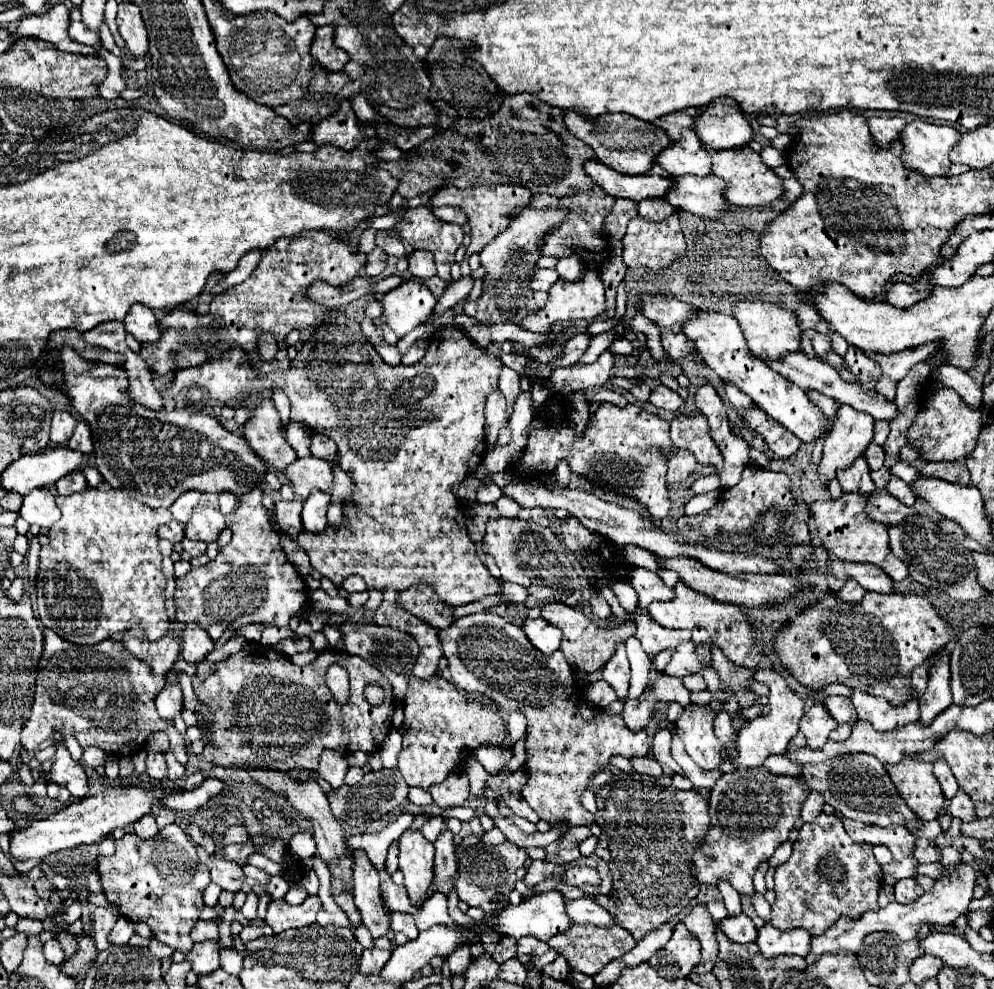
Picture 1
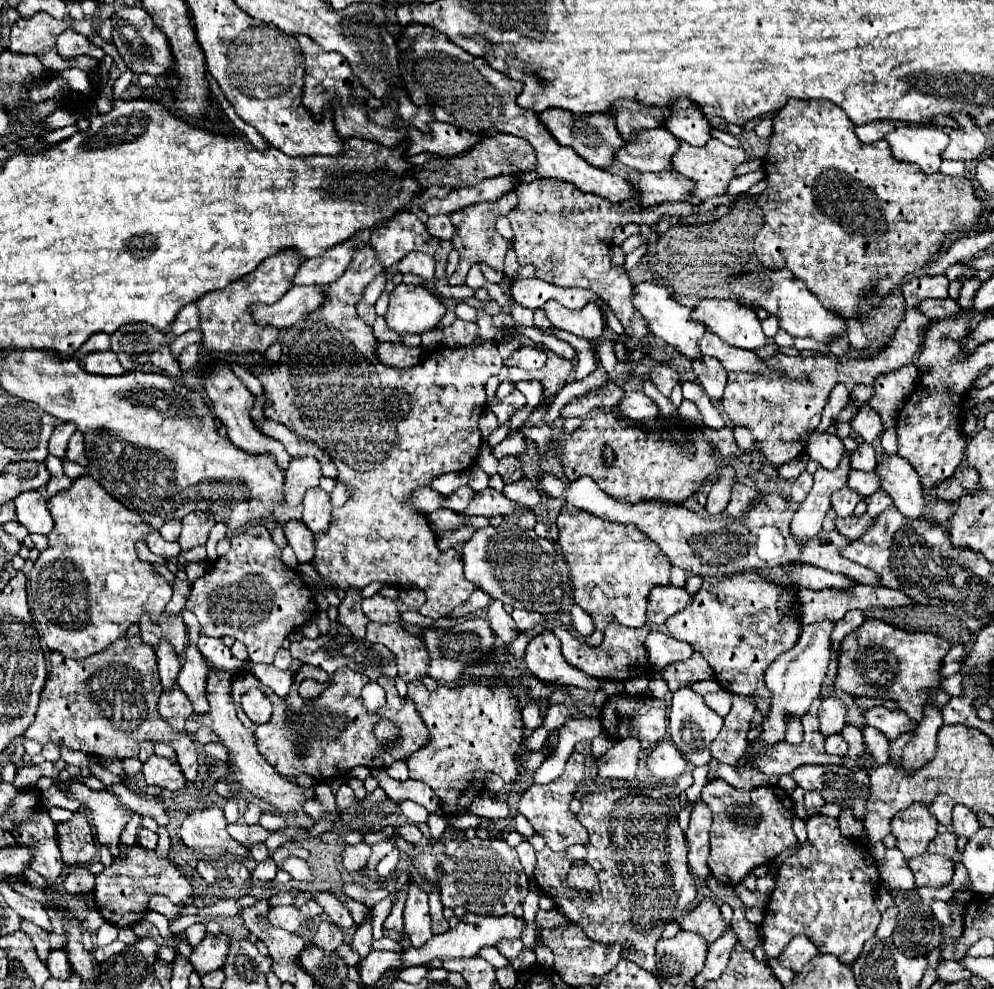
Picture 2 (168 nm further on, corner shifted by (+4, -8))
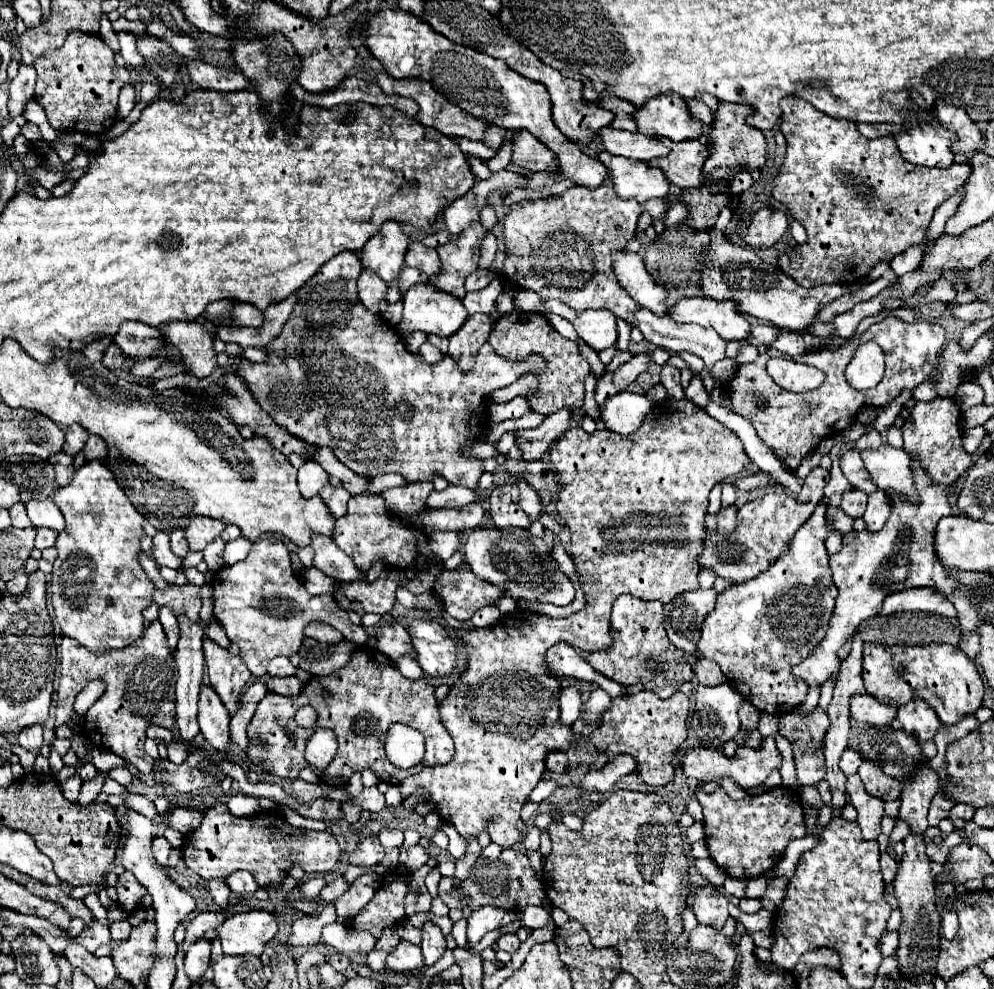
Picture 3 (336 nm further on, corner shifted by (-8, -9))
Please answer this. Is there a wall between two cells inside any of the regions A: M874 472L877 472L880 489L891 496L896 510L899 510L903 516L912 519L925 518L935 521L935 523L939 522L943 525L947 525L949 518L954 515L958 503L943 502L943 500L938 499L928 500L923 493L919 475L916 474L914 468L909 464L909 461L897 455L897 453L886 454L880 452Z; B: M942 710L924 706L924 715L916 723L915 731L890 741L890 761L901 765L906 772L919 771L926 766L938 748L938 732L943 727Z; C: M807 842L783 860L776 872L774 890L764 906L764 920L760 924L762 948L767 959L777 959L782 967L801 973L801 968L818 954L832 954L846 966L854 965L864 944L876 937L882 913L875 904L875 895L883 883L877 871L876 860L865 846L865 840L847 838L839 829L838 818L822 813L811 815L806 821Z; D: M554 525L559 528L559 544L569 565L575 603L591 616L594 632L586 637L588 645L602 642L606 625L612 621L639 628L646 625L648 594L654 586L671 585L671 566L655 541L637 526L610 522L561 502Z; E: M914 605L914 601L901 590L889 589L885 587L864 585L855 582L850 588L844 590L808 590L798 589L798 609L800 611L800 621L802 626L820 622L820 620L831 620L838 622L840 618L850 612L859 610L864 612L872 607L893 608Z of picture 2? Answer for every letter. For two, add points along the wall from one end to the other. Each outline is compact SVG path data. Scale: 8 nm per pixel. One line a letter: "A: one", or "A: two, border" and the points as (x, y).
A: one
B: one
C: two, border (819, 953), (816, 947), (803, 934), (799, 934), (785, 946), (778, 958)
D: one
E: one

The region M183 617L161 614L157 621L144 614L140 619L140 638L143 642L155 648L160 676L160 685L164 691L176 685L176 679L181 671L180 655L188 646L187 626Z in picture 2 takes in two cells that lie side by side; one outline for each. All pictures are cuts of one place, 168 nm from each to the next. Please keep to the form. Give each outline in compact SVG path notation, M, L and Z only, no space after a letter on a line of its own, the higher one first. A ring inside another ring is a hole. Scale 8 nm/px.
M163 613L157 621L152 621L149 615L144 614L139 622L140 638L154 648L166 640L172 644L177 655L184 654L188 646L188 631L183 621L181 615L168 616Z
M166 640L159 642L155 648L155 653L158 662L160 685L166 691L176 685L176 679L182 667L182 662L179 659L180 655L175 653L175 650L172 649L172 644Z

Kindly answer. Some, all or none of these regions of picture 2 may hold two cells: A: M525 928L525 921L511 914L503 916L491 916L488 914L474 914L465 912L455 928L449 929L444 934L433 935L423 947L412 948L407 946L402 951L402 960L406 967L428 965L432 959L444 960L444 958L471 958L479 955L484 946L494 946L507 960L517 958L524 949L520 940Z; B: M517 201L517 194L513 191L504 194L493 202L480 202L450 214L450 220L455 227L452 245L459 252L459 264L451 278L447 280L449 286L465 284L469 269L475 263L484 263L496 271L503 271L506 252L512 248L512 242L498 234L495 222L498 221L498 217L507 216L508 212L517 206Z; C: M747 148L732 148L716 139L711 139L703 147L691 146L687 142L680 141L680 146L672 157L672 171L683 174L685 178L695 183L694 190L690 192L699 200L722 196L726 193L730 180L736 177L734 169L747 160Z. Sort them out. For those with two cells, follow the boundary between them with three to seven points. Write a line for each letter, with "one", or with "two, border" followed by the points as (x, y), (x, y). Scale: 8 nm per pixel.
A: two, border (519, 939), (504, 938), (496, 946)
B: one
C: one

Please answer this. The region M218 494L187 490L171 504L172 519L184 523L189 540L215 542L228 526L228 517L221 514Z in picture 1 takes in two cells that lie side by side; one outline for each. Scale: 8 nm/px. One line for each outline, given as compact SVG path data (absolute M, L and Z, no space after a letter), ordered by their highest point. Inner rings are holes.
M187 490L187 492L179 495L179 498L169 507L172 519L182 523L189 521L195 506L199 503L201 495L202 492L200 490Z
M204 492L195 506L191 519L184 523L185 536L189 540L215 542L228 526L228 517L221 514L218 494Z

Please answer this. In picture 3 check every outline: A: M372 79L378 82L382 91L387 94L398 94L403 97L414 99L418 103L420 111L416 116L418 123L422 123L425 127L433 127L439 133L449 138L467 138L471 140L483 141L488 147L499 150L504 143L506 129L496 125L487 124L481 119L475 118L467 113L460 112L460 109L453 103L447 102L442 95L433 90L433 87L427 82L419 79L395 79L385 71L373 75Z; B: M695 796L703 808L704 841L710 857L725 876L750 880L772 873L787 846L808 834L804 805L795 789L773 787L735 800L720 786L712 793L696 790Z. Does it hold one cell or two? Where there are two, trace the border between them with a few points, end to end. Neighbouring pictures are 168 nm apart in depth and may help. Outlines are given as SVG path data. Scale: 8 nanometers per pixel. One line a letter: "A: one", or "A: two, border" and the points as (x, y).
A: one
B: one

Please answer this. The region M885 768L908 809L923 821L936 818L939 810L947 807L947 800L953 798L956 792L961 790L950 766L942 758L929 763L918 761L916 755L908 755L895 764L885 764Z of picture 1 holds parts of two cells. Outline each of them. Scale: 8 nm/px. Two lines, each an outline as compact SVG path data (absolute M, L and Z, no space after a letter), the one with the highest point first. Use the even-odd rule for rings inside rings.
M908 755L895 764L885 764L885 768L900 797L916 817L931 821L941 808L947 807L941 785L933 773L933 763Z
M938 758L933 763L933 773L941 785L943 796L946 800L953 798L957 791L960 791L957 779L952 774L952 770L948 763L942 758Z

